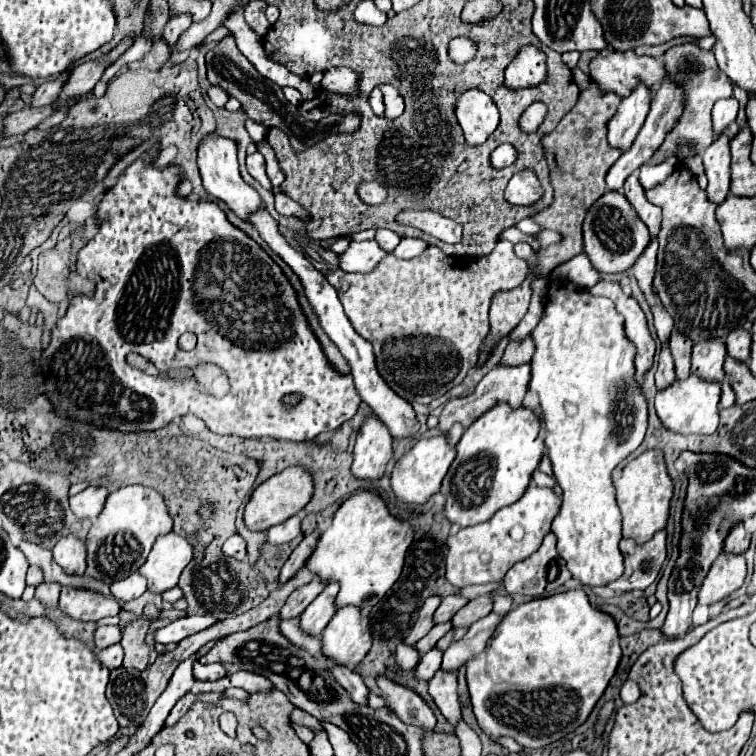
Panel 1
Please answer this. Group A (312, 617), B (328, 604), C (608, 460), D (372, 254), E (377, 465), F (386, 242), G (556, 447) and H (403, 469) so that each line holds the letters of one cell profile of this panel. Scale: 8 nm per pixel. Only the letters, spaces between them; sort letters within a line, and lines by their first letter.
A B
C G
D
E
F
H

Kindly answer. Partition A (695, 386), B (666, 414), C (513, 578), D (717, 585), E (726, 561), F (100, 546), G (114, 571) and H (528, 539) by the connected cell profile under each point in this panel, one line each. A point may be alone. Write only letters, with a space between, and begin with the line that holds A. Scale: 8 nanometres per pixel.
A B
C
D E
F G
H

